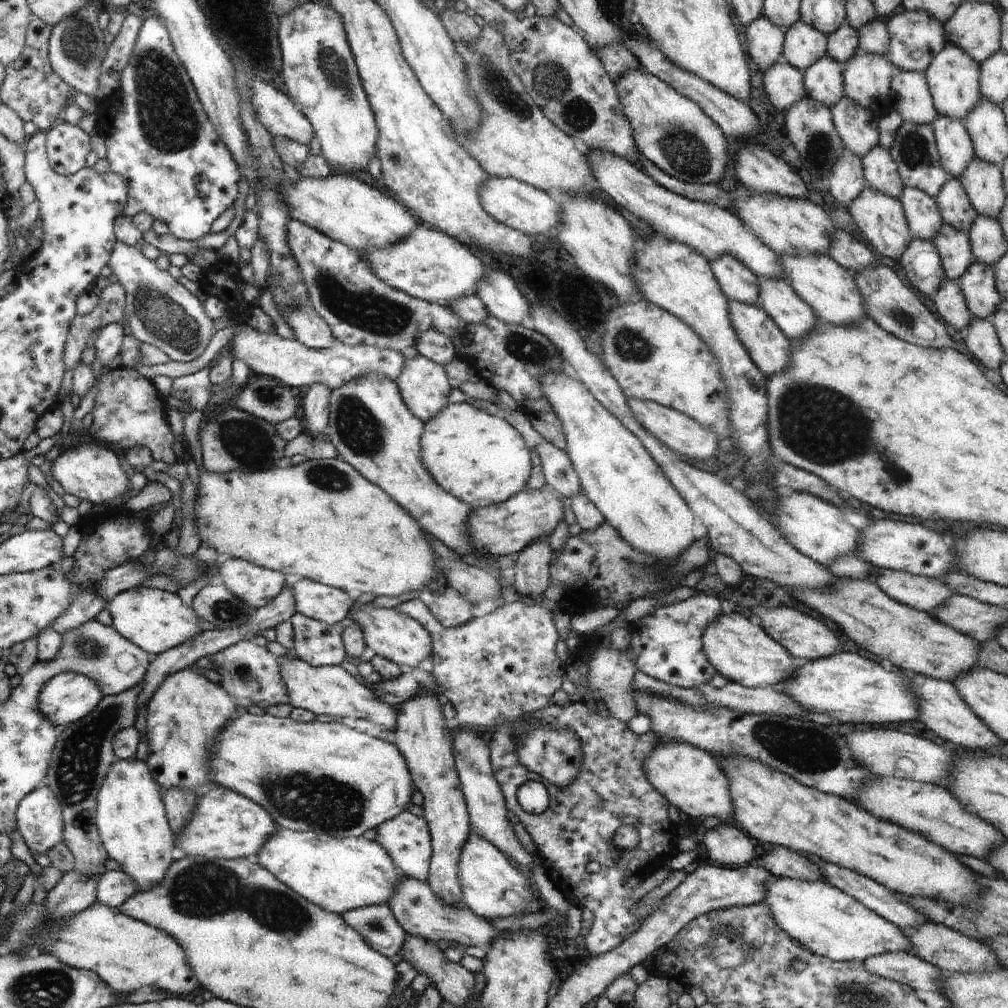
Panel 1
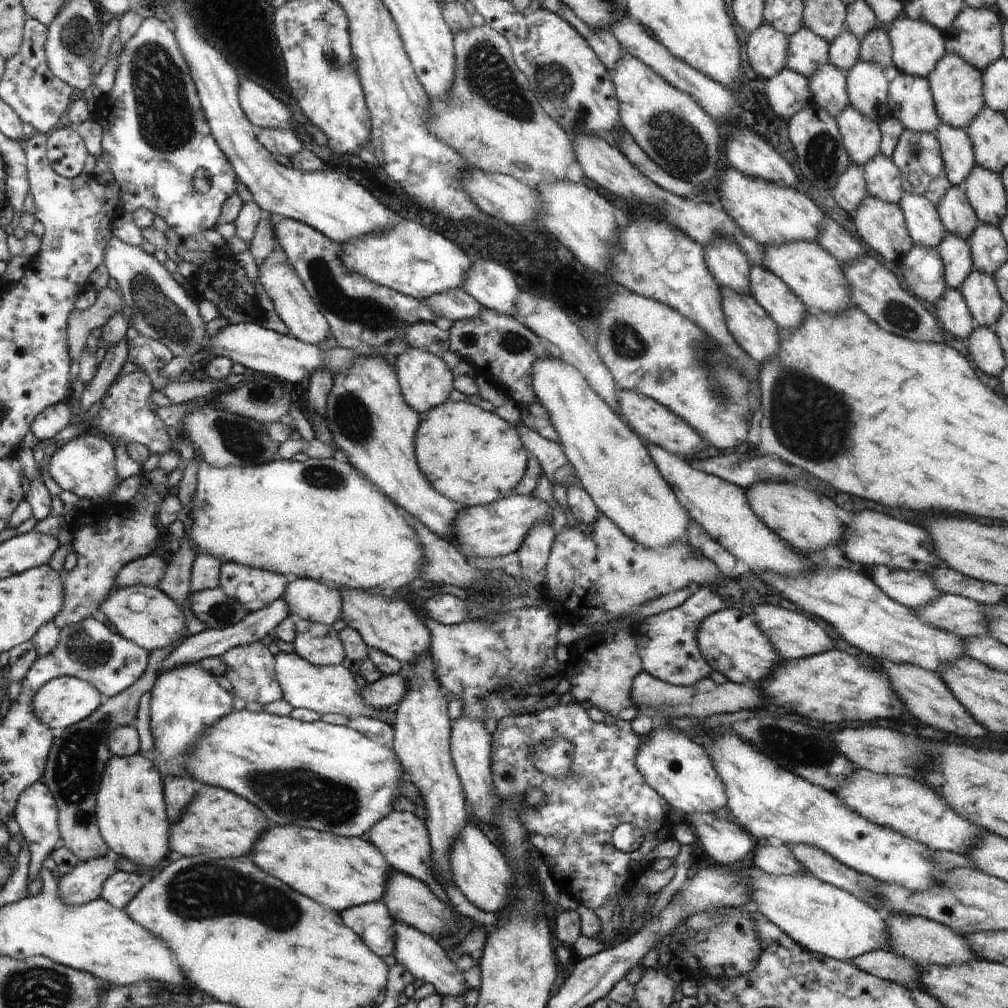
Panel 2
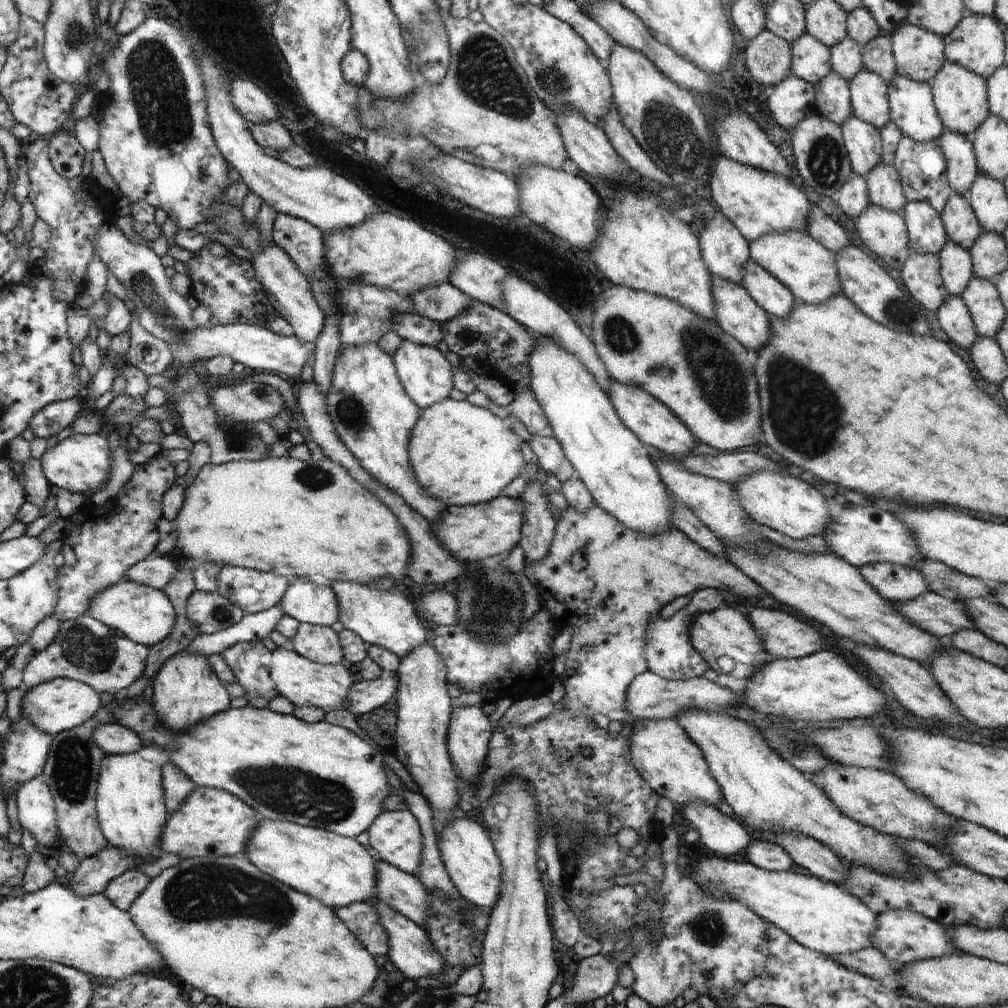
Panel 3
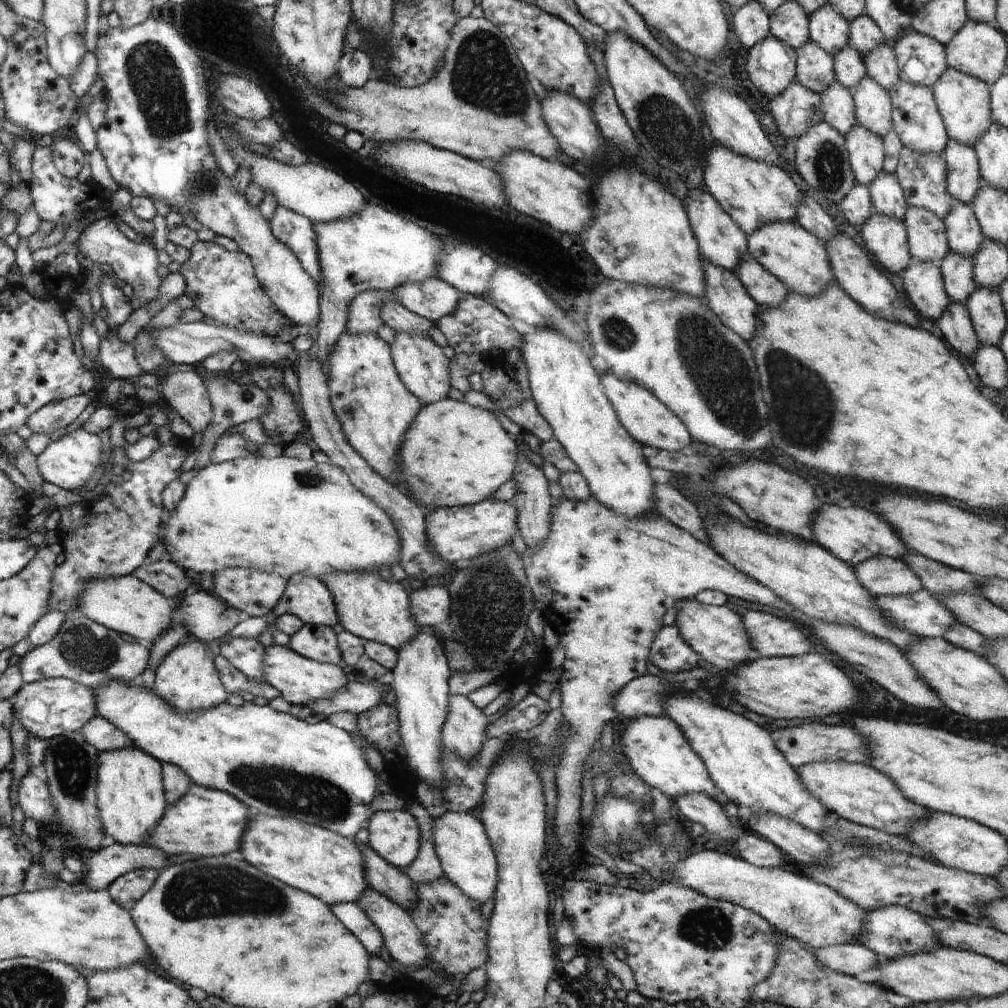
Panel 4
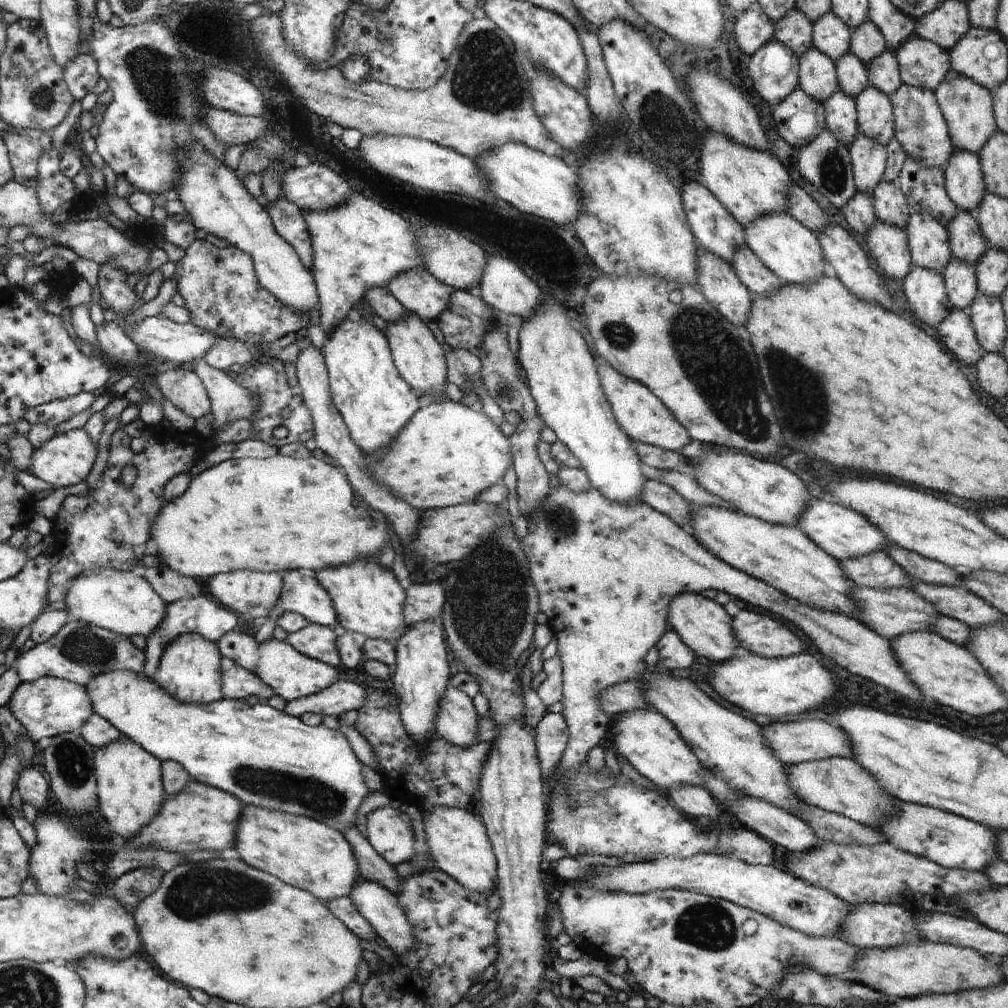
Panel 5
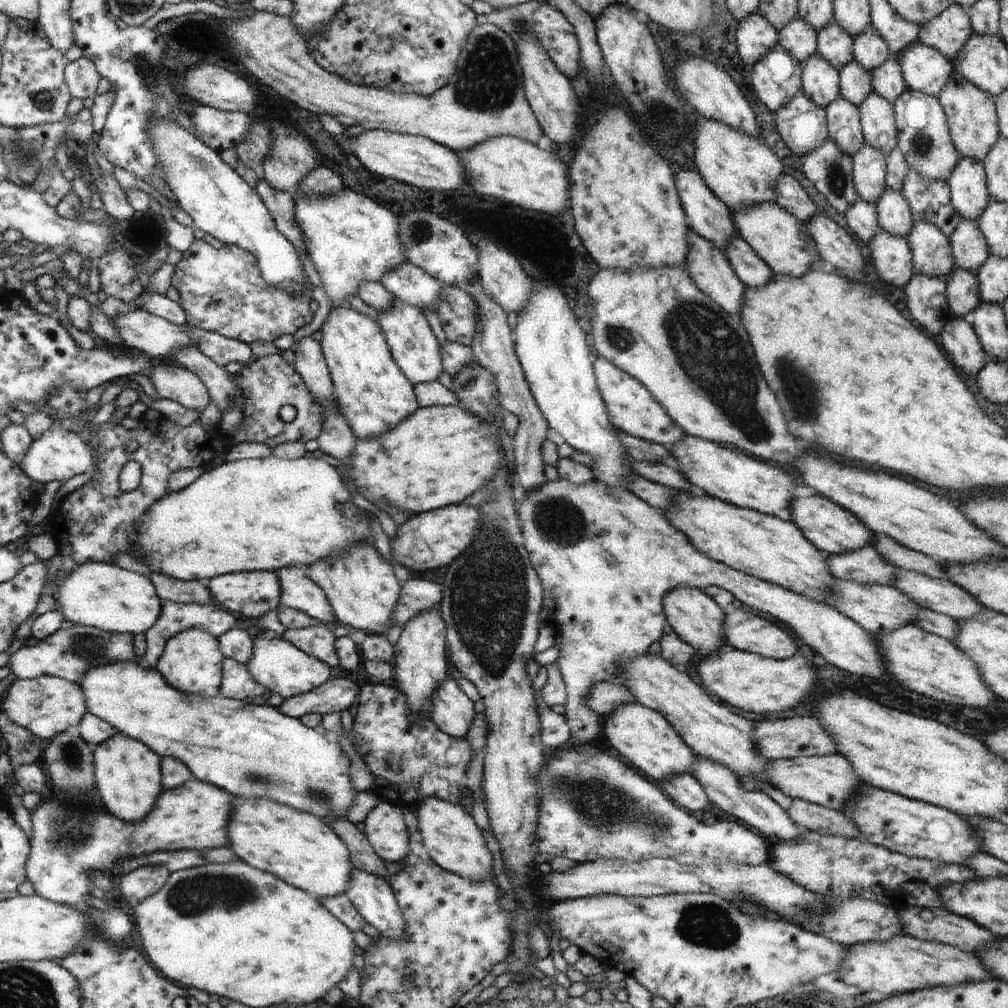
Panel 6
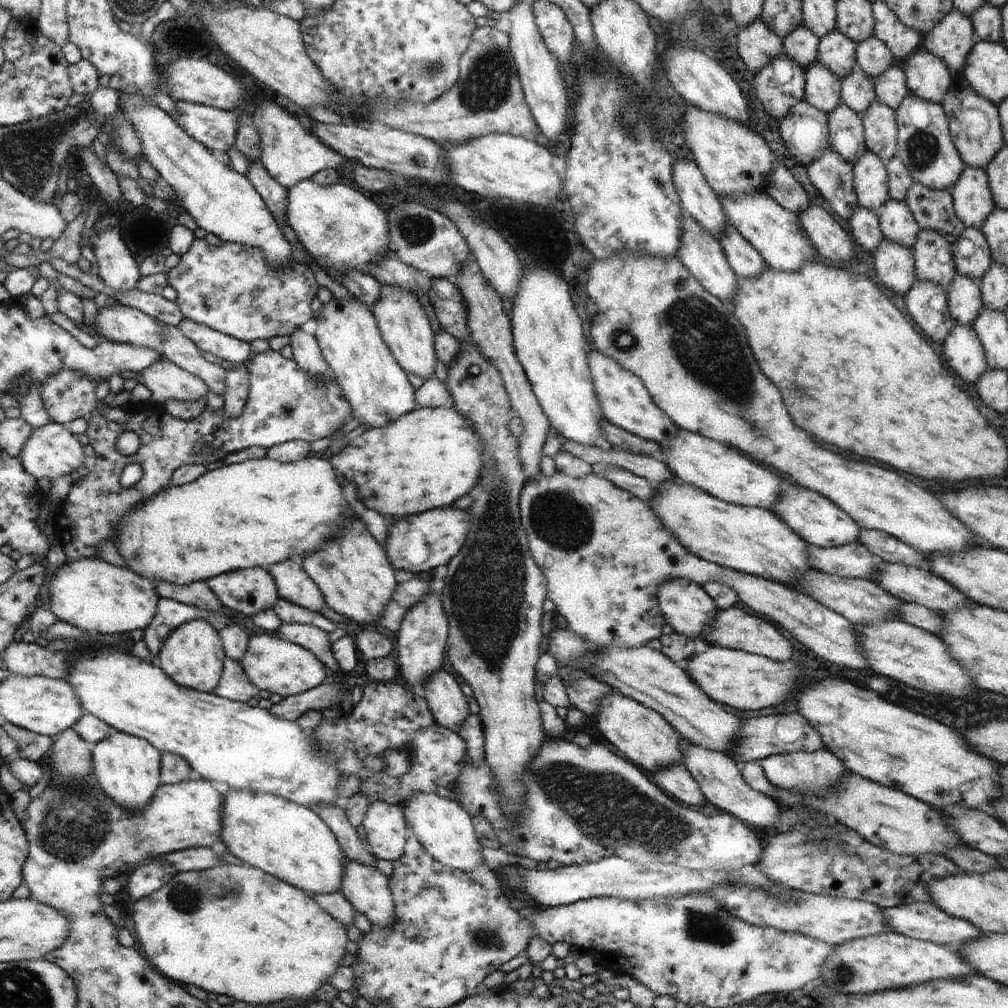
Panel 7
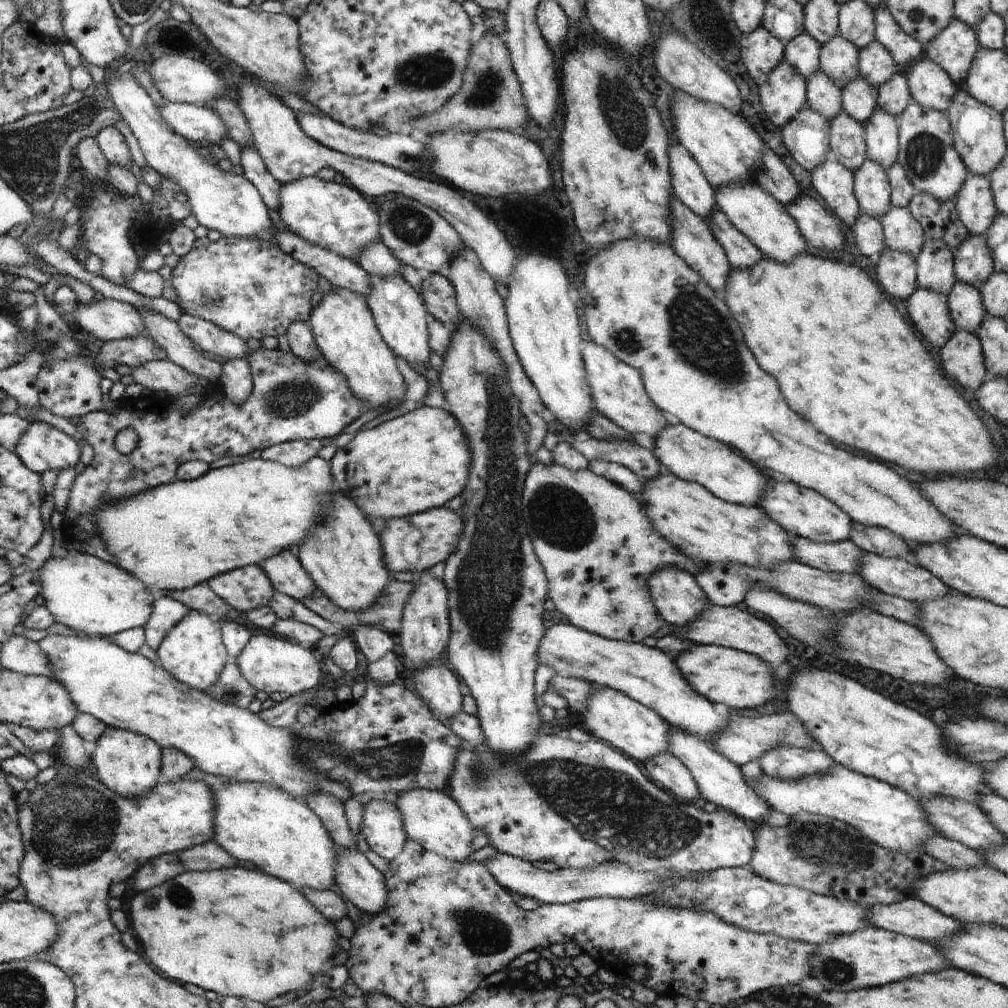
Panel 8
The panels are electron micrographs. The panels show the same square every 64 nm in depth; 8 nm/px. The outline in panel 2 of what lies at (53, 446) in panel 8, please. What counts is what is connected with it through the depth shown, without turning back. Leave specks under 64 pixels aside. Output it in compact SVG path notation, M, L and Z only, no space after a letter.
M97 434L78 436L55 450L47 462L47 474L62 491L73 493L79 499L86 498L93 504L95 500L109 496L109 492L115 491L115 486L121 482L114 470L114 452L110 442Z

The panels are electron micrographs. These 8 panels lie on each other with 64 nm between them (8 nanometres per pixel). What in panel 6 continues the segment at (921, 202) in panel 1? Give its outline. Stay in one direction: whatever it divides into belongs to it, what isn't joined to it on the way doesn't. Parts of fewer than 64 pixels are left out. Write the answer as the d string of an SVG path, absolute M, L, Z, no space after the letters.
M913 220L911 230L905 239L912 256L913 272L945 282L947 275L955 268L949 239L943 236L935 225L925 220Z

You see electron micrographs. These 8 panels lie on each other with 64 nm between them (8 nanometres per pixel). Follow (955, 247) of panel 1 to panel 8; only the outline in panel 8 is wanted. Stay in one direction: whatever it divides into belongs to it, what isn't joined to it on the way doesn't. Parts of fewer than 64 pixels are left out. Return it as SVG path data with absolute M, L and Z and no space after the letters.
M955 281L946 294L946 307L955 330L974 334L984 320L980 294L968 284Z

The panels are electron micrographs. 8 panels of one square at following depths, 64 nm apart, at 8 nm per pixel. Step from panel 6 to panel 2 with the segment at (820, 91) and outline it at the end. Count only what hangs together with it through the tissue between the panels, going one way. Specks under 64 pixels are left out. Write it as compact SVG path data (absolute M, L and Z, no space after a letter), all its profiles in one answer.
M802 25L795 34L786 37L787 50L785 50L785 66L801 74L805 79L815 74L817 68L821 68L828 62L827 40L817 36Z

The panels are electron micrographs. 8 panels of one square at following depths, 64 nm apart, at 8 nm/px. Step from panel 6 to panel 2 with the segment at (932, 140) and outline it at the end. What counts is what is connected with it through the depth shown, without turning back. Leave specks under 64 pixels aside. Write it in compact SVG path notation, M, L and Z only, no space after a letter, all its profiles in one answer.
M900 73L888 83L887 110L905 130L933 132L940 120L935 114L925 78Z

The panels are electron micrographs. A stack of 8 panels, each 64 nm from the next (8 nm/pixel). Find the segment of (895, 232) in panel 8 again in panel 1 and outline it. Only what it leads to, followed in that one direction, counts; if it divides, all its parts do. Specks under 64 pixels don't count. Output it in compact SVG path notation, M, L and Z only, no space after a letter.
M875 145L867 154L860 158L864 186L881 194L897 199L902 189L895 163L889 153Z

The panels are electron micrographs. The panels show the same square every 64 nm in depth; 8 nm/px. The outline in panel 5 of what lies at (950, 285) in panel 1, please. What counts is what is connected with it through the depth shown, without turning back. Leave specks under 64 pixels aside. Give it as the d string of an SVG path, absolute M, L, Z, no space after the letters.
M950 310L936 326L940 342L951 356L965 366L975 366L984 355L974 335L968 316L960 310Z

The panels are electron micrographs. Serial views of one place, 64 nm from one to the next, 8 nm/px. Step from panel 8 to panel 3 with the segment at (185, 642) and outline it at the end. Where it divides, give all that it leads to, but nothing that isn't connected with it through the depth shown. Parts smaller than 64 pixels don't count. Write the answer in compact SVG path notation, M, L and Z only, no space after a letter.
M177 652L167 662L163 662L151 682L151 708L155 710L159 722L171 732L183 732L193 724L230 708L230 697L226 688L213 674L205 658L189 652Z

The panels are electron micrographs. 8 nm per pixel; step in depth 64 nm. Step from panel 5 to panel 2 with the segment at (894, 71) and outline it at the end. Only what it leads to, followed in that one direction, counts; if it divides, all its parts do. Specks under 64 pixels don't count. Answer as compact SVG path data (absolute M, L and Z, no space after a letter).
M877 26L869 30L865 36L859 38L859 59L862 62L871 62L879 68L889 68L891 65L891 46L886 30Z

